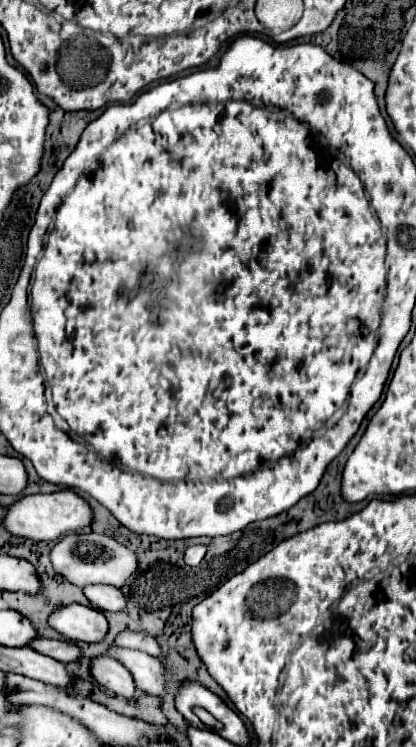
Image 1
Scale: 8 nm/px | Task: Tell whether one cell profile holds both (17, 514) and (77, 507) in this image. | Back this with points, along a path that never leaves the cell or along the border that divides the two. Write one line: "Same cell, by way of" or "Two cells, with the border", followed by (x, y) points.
Same cell, by way of (74, 519)

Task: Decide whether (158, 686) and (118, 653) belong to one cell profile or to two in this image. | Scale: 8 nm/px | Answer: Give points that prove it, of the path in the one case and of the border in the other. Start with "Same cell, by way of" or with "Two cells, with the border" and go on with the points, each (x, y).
Same cell, by way of (139, 670)

